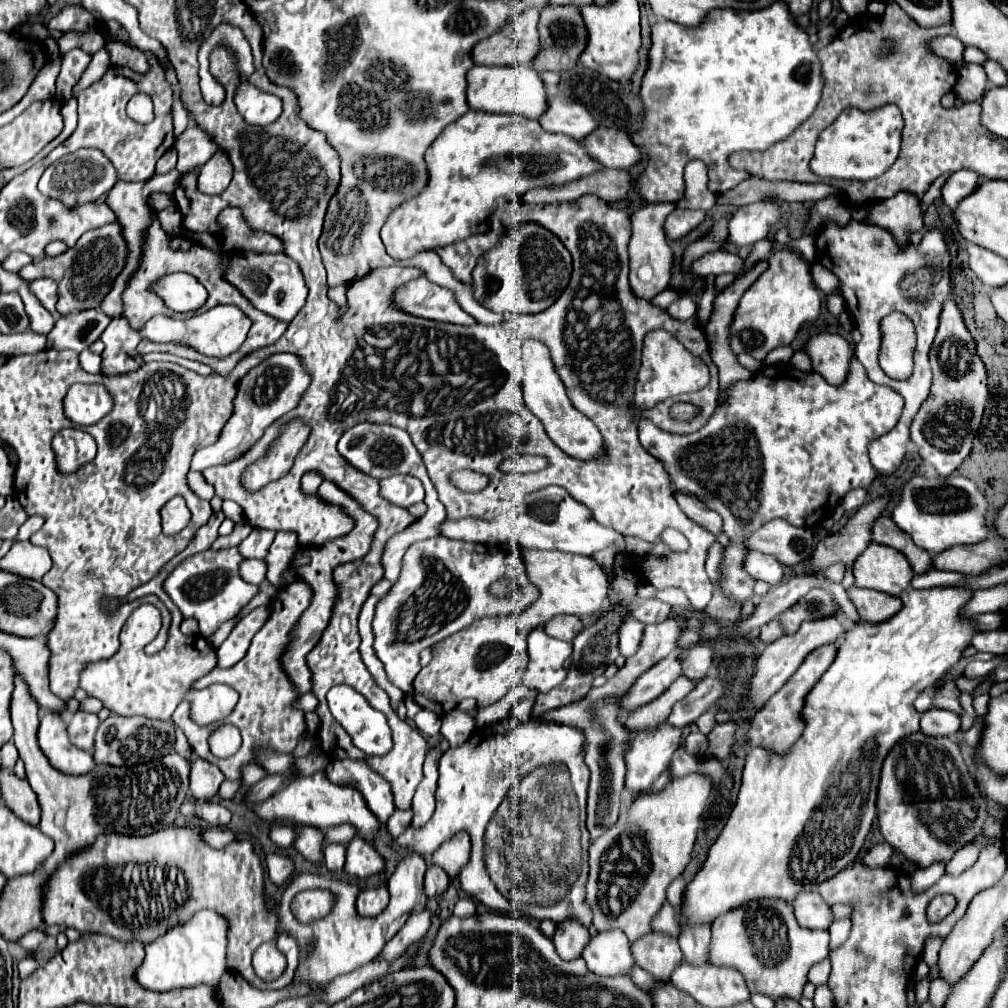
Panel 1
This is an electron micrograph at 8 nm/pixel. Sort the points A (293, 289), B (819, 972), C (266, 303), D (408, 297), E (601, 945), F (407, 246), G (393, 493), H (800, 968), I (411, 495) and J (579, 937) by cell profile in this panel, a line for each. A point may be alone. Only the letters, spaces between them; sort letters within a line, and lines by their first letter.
A C
B
D
E
F
G I
H
J

